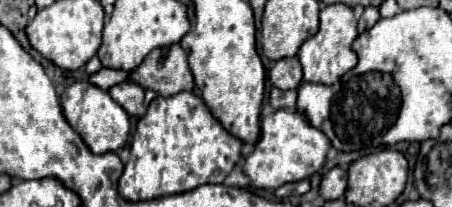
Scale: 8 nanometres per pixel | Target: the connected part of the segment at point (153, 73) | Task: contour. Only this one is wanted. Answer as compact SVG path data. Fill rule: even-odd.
M179 44L171 46L167 56L163 56L161 50L151 52L143 64L129 74L127 82L135 82L143 90L153 90L161 96L173 96L195 86L193 74L187 66L187 54ZM159 58L163 58L163 66L157 64Z

